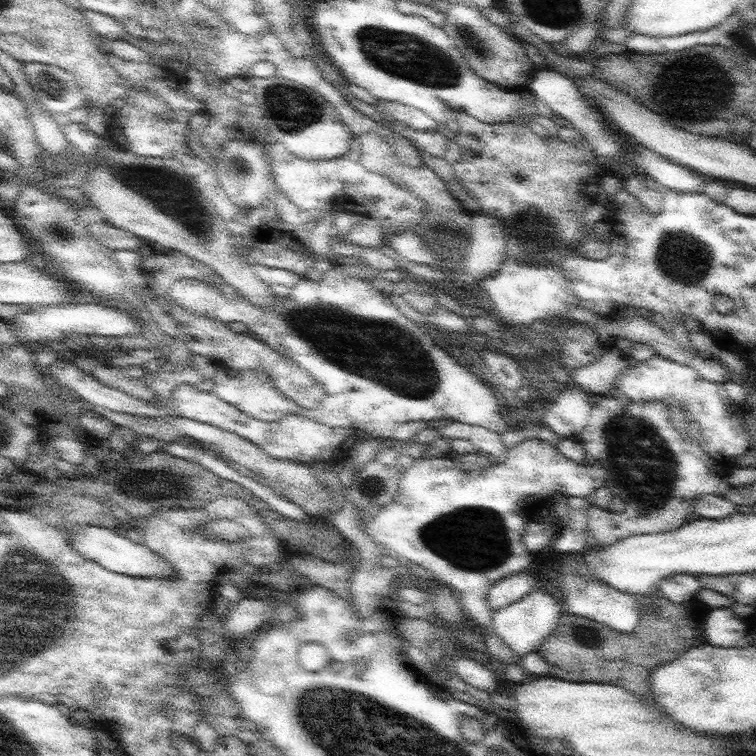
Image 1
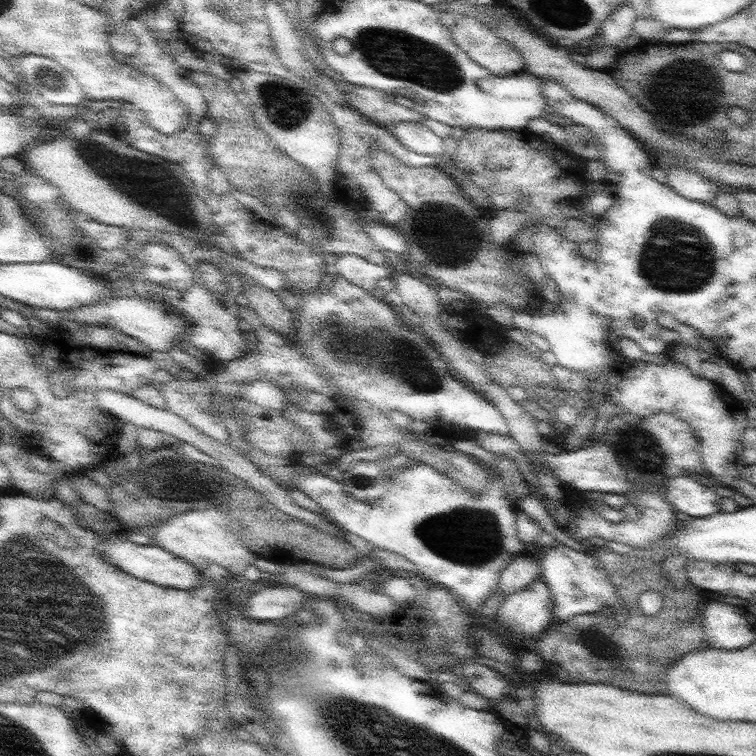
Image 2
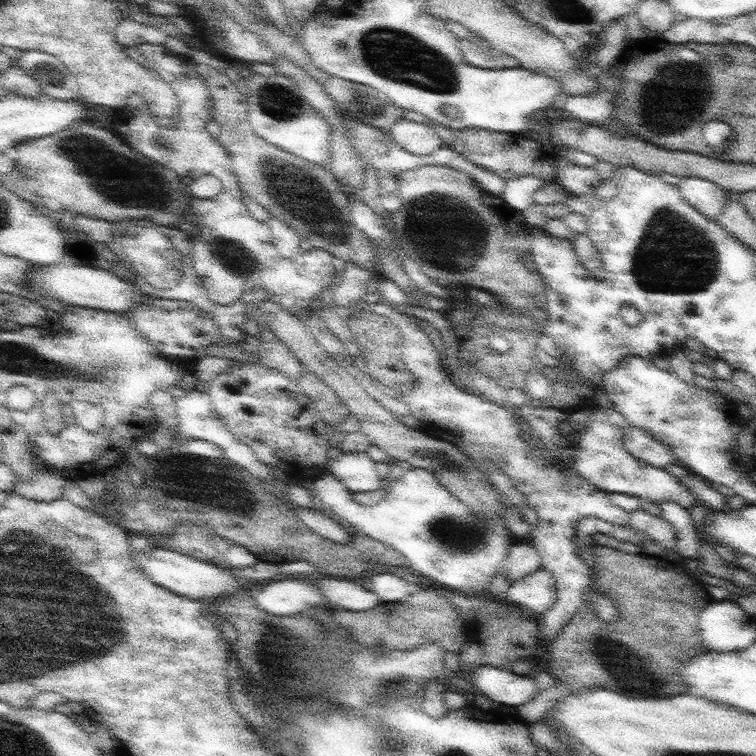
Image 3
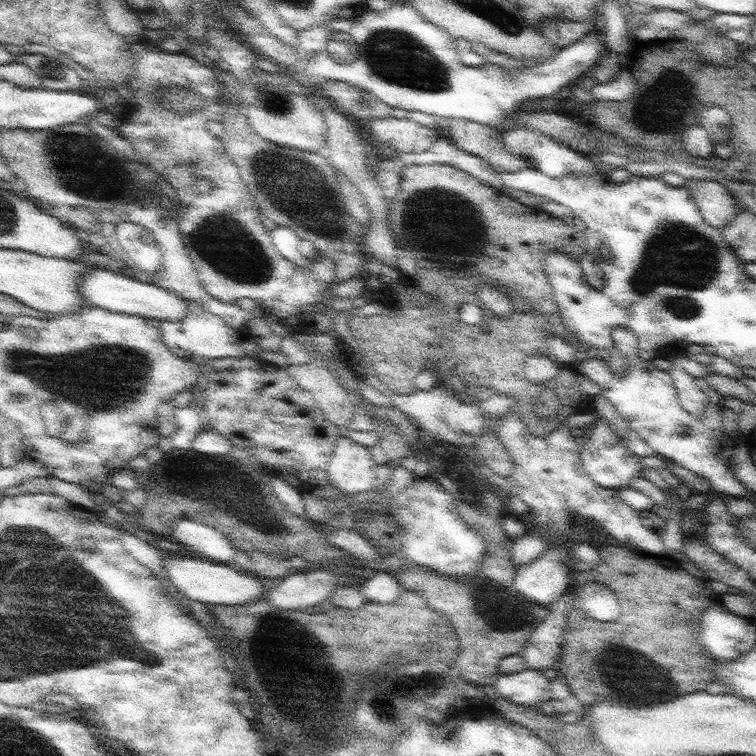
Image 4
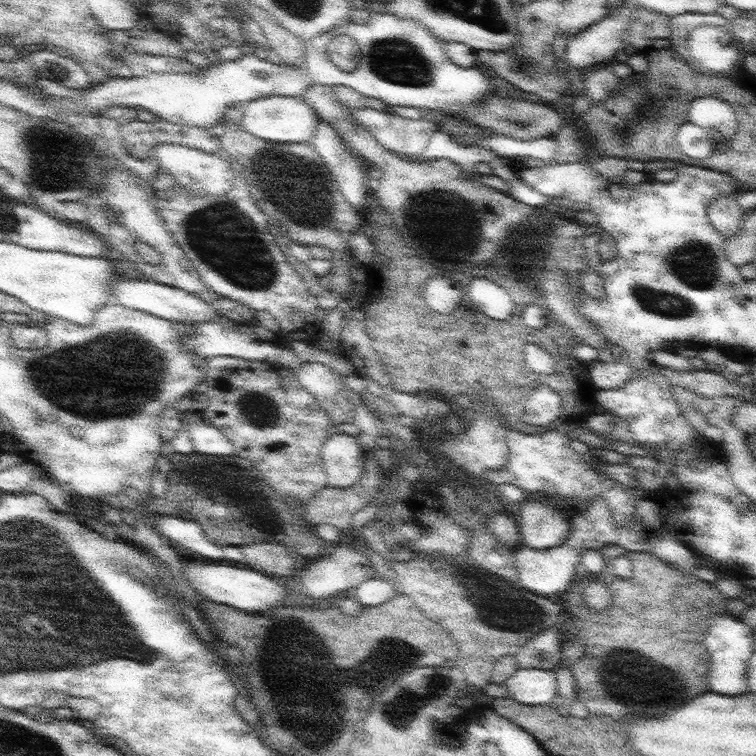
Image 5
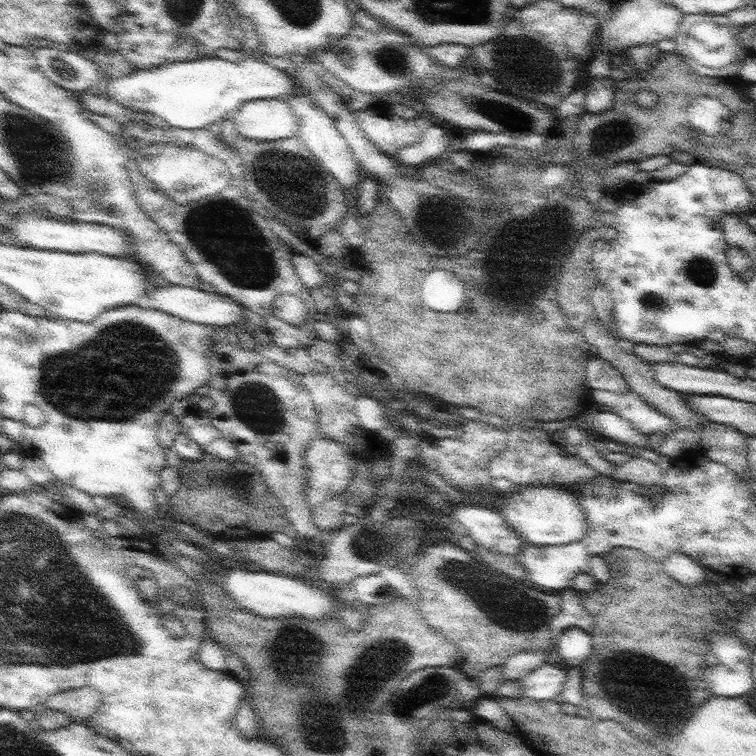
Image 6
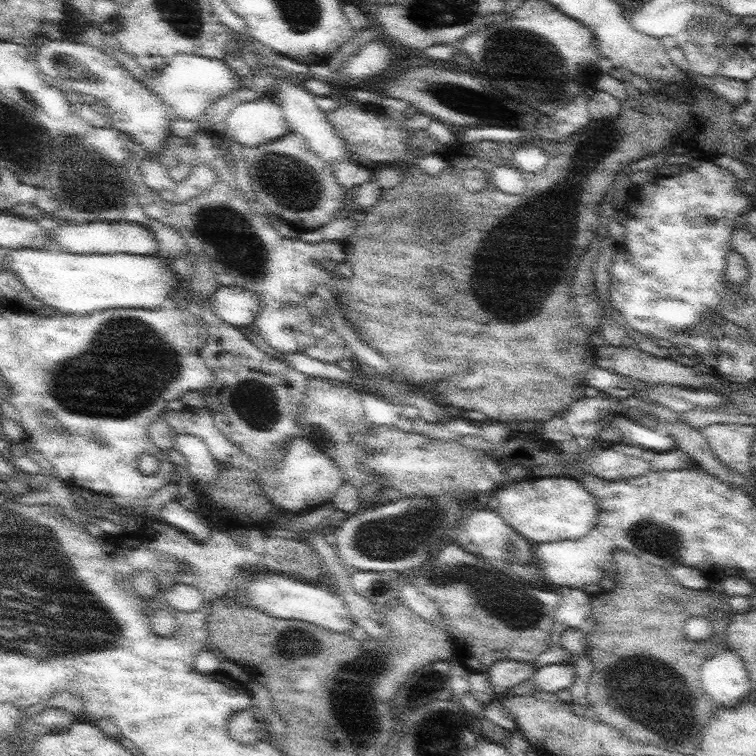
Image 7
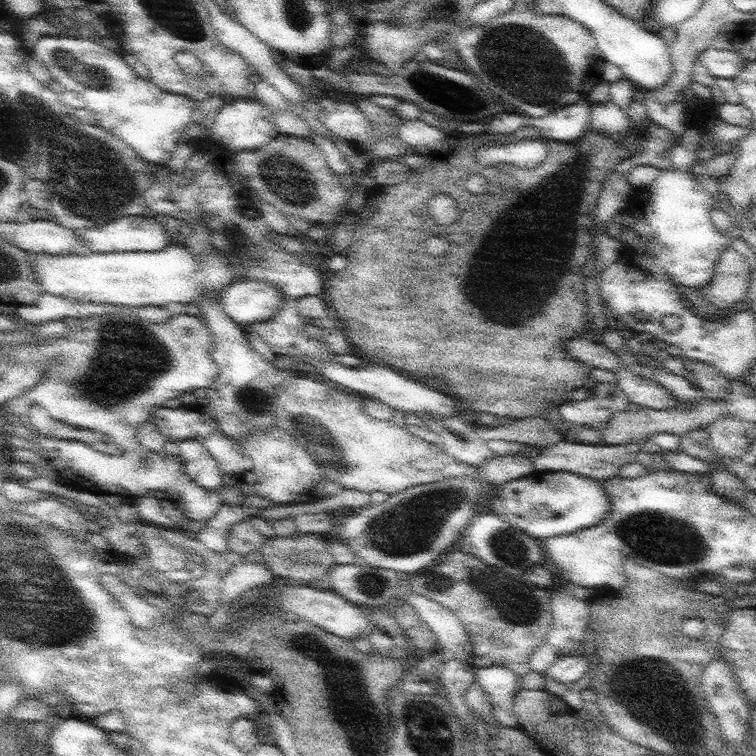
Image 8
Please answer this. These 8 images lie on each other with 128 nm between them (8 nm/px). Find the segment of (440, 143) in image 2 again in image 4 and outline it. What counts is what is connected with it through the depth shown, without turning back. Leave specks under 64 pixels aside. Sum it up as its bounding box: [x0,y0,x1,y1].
[368,118,442,153]

